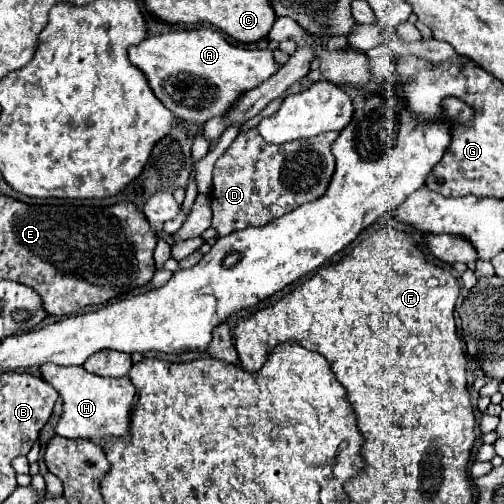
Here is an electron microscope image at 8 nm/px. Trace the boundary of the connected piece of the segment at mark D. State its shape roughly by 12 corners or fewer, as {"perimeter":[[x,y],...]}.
{"perimeter":[[240,133],[214,165],[212,227],[262,227],[324,195],[336,133]]}

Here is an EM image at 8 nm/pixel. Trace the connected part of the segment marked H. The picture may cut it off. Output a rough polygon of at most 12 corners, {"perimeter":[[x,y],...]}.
{"perimeter":[[42,365],[62,397],[58,435],[128,435],[136,389],[80,365]]}

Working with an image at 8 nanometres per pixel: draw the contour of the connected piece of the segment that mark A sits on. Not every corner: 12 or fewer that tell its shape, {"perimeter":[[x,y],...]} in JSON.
{"perimeter":[[212,27],[150,35],[128,49],[154,95],[196,127],[280,71]]}

